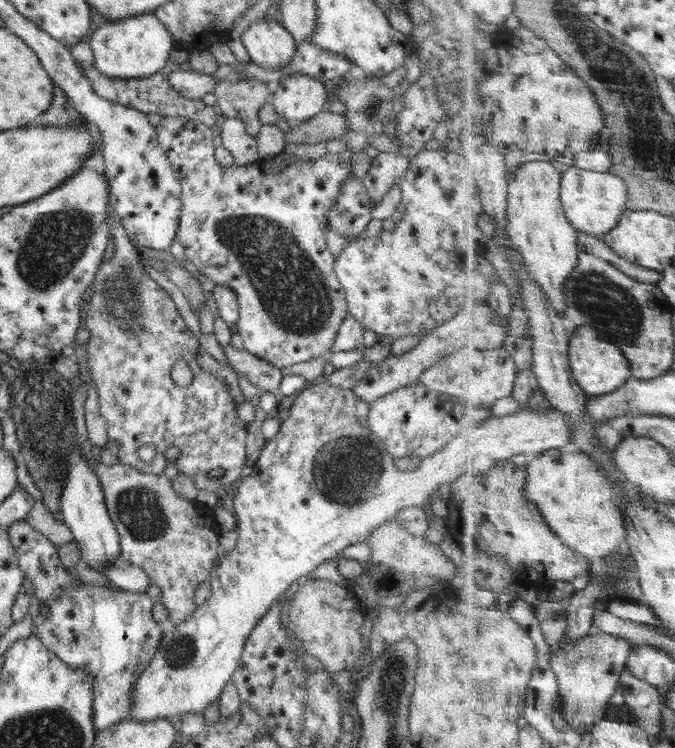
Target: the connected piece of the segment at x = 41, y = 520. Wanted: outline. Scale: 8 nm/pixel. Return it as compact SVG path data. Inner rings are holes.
M40 501L34 504L34 508L24 518L34 530L38 530L52 545L59 547L62 544L73 542L71 530L62 520L58 520L44 507Z

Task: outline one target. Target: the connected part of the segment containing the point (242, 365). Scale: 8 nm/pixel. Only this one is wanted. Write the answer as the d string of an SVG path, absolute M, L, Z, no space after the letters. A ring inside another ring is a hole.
M238 342L224 347L228 359L228 366L236 372L246 376L254 386L260 386L265 392L278 393L282 382L282 369L269 362L255 357L250 352L241 348Z

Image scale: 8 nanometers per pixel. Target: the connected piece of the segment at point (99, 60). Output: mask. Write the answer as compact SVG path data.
M152 11L105 22L92 33L89 44L94 53L93 66L108 78L138 78L160 73L175 48L170 32Z

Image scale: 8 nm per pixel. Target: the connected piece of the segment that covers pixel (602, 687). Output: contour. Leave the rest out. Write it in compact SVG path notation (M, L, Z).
M599 632L578 640L570 648L553 652L551 664L560 681L562 713L572 723L572 727L586 731L606 718L606 710L620 687L622 674L628 669L627 664L634 646L637 645L624 636L620 638L608 632Z

